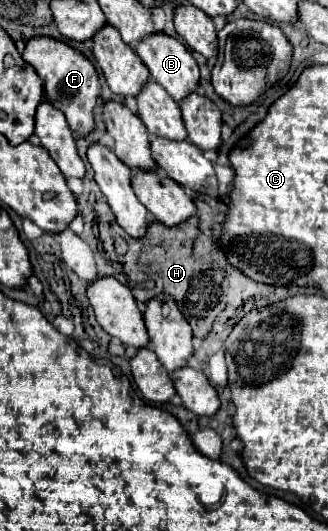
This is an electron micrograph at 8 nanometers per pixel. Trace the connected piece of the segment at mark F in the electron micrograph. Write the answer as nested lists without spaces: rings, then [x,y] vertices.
[[[34,37],[26,43],[24,59],[36,69],[38,77],[44,83],[44,93],[50,105],[60,109],[68,123],[70,129],[74,131],[76,139],[88,137],[94,129],[94,107],[98,105],[100,99],[100,81],[94,65],[76,49],[66,45],[64,41],[56,41],[52,37]]]

